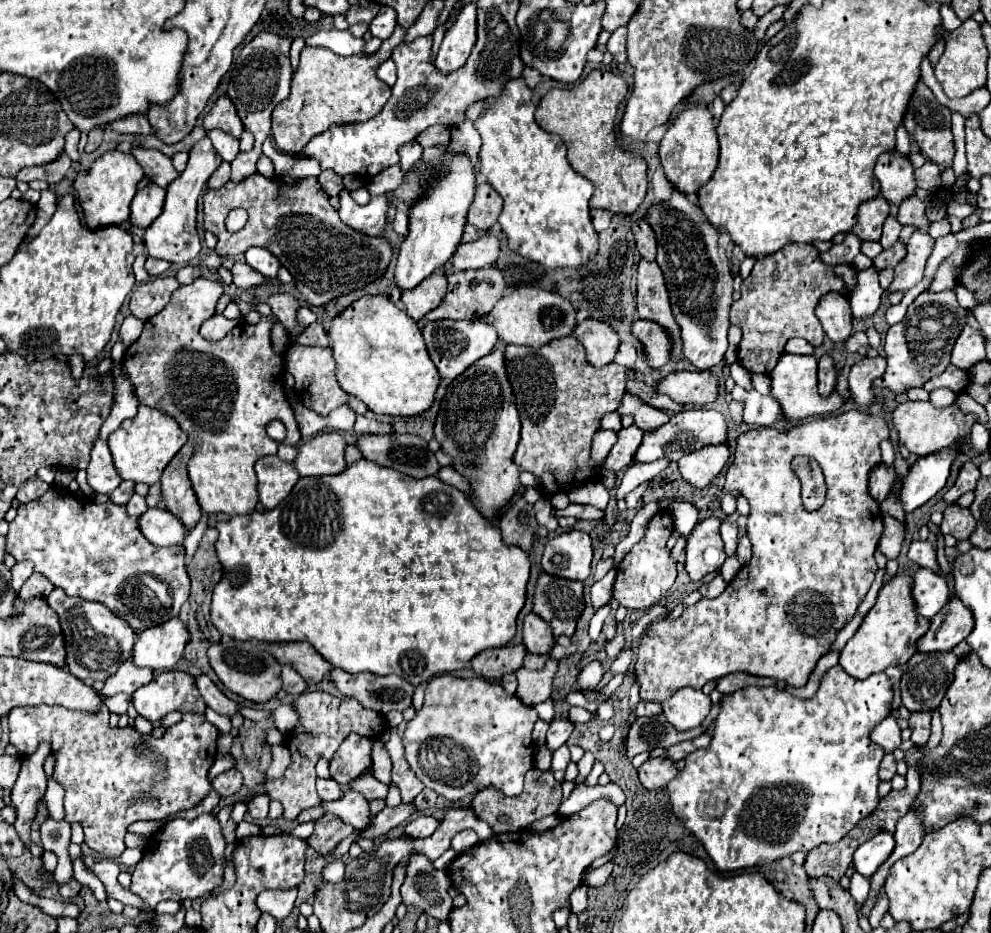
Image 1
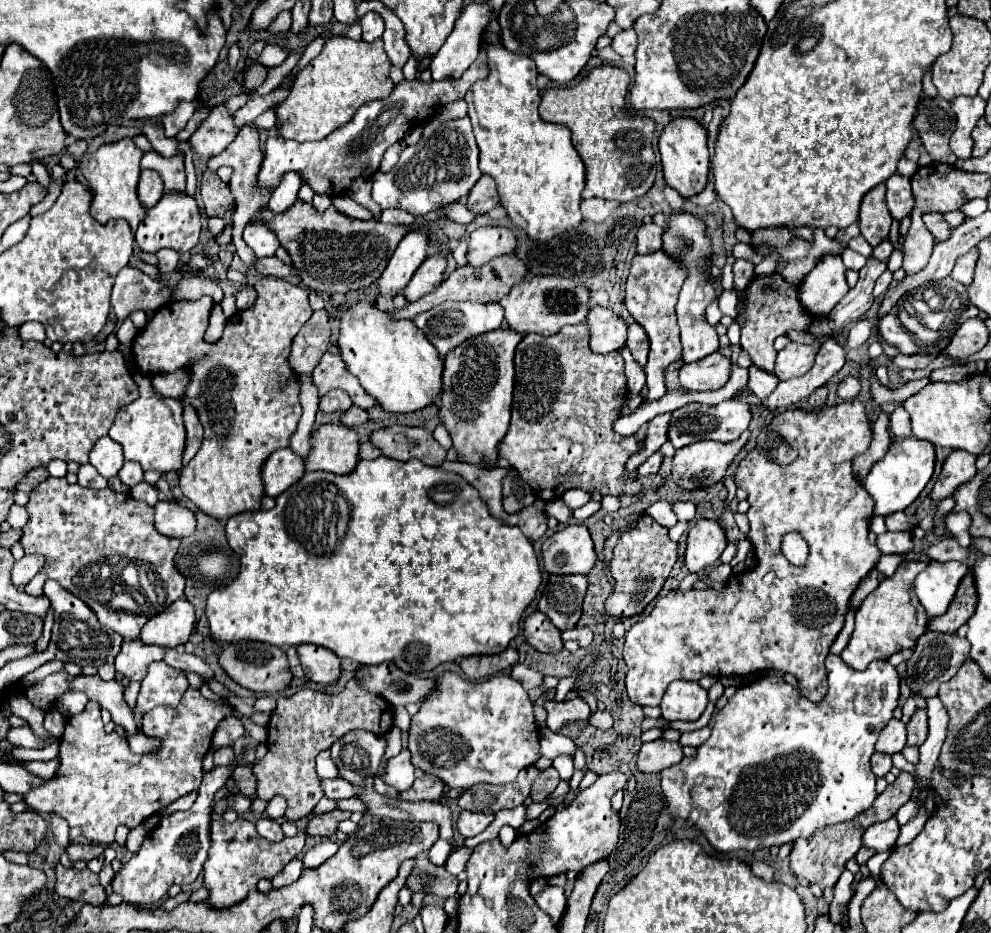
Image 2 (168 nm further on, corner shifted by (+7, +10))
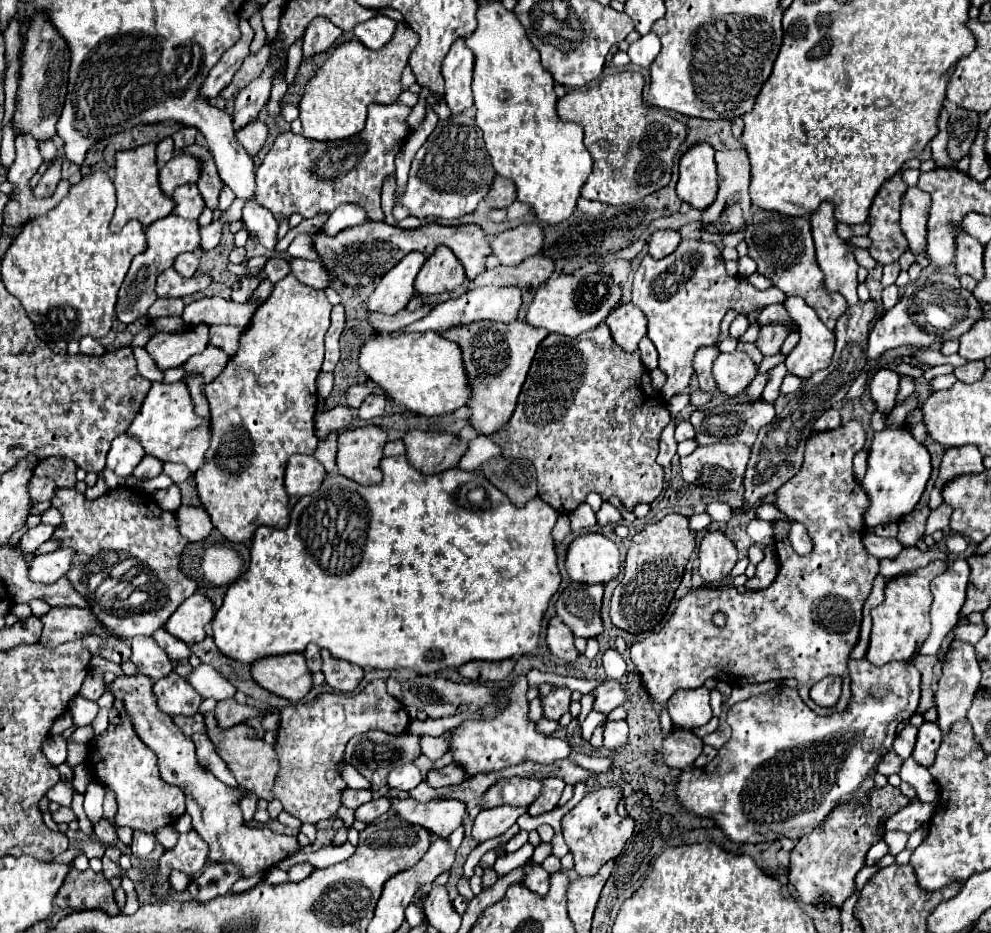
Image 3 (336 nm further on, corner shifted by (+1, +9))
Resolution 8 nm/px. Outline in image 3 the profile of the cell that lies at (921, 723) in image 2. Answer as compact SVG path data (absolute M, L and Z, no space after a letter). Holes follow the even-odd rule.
M925 721L921 727L919 727L919 733L917 733L917 743L915 743L915 749L913 749L913 759L923 765L923 767L929 767L931 761L935 759L935 751L939 749L941 745L941 729L935 725L935 721Z

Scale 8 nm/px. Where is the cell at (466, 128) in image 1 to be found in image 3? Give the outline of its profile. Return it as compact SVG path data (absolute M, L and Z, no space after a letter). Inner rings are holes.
M459 113L437 123L433 133L417 151L407 185L397 199L419 219L457 219L477 209L477 203L487 195L493 177L495 171L473 113Z

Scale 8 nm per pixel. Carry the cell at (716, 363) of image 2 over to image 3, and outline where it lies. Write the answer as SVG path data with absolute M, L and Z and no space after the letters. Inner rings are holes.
M741 351L721 353L713 363L713 379L717 387L729 395L737 397L755 379L757 365Z

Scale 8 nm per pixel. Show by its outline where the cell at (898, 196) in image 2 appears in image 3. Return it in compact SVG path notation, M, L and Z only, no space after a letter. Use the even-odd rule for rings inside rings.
M909 187L901 197L901 229L913 253L923 253L929 207L931 197L919 187Z

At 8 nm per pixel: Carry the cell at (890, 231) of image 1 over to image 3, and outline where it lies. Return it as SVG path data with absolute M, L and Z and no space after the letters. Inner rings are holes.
M895 261L895 263L885 265L885 267L883 267L883 279L881 279L881 283L883 283L885 287L887 287L887 285L891 285L891 283L895 283L895 279L897 279L899 271L901 271L901 267L899 267L899 263L897 263L897 261Z

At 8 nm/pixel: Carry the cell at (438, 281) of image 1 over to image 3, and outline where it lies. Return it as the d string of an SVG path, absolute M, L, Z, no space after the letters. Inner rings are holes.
M439 247L423 265L415 279L415 291L419 295L435 295L451 291L465 281L463 265L447 247Z

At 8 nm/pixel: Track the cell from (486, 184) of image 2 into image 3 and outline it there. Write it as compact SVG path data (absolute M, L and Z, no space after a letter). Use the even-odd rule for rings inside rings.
M495 177L493 185L485 197L485 203L493 209L505 209L515 201L515 185L503 177Z

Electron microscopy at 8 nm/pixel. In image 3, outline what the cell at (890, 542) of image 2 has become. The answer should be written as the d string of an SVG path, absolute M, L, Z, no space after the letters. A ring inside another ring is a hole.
M865 533L865 547L877 559L891 559L891 557L897 557L903 551L903 545L895 537L883 539L883 537L877 537L877 535L871 535L871 533Z

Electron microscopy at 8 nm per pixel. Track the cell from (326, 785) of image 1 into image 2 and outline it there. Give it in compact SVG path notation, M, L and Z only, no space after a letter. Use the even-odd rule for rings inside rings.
M333 778L333 780L321 780L323 792L331 800L343 800L343 798L353 798L357 794L357 788L349 784L343 778Z

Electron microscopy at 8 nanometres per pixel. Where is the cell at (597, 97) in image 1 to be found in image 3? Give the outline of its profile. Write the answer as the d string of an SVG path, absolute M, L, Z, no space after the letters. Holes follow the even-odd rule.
M621 71L605 77L597 87L569 91L557 101L557 115L573 121L585 131L585 147L595 165L585 181L581 195L607 205L635 203L659 189L671 179L673 157L687 135L687 127L675 121L667 111L643 103L643 75Z

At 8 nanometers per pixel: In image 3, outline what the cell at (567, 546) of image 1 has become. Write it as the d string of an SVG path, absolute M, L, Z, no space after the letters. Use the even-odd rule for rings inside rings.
M583 533L575 537L565 555L565 569L579 583L607 583L619 573L619 549L601 533Z

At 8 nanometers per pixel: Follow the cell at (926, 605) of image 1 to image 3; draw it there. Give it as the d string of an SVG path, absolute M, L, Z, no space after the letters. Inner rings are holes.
M957 559L949 563L945 573L931 581L931 633L919 647L919 655L937 655L951 629L959 623L959 611L969 585L969 573L969 563L965 559Z

